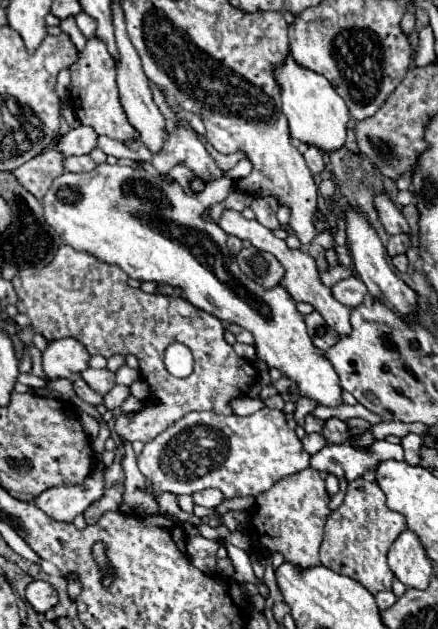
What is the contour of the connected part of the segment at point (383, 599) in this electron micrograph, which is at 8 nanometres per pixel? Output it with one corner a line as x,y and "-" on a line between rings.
382,592
382,594
376,594
374,598
376,598
376,604
378,604
380,610
388,610
388,608
394,606
396,600
398,600
398,598
394,596
394,592

